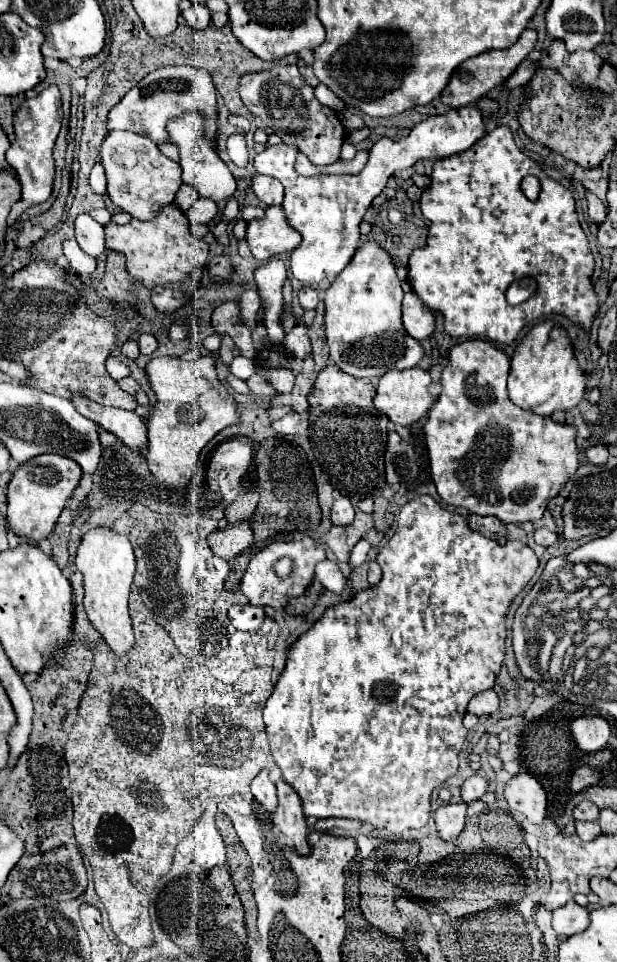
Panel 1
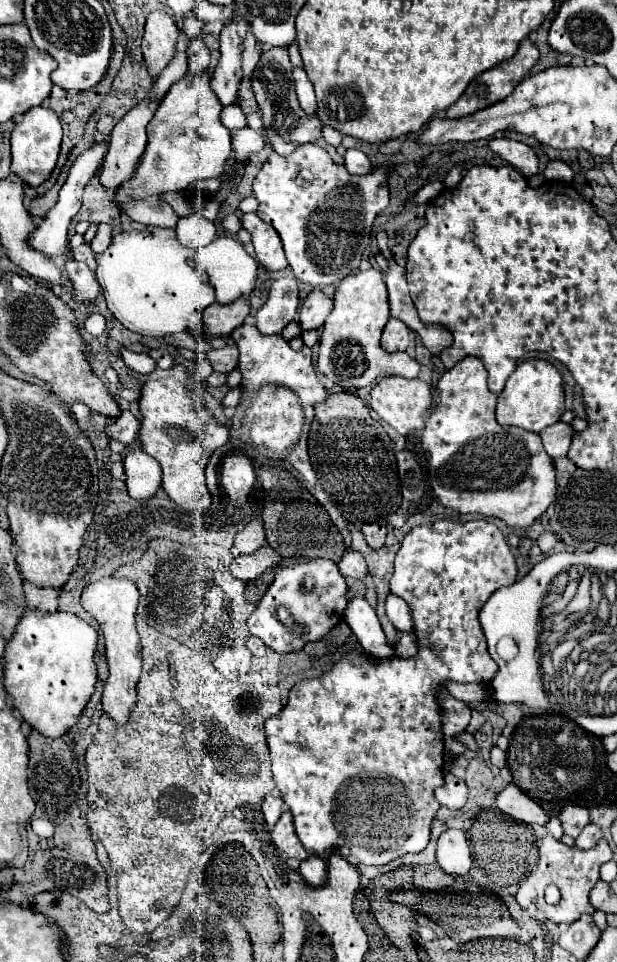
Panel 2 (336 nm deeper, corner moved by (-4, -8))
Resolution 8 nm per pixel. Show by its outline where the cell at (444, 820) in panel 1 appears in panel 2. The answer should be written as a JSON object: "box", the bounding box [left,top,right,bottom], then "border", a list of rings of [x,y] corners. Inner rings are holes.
{"box":[438,830,472,876],"border":[[[444,830],[438,838],[438,866],[452,876],[464,876],[472,868],[472,854],[468,846],[468,838],[462,830]]]}

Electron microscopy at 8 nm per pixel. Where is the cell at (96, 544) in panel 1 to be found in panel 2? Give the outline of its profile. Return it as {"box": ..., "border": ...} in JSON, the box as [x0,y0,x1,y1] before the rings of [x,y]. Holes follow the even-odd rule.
{"box":[82,576,142,724],"border":[[[106,576],[88,584],[82,590],[82,606],[98,620],[106,640],[106,660],[108,660],[110,676],[104,686],[102,706],[118,724],[126,724],[128,712],[136,702],[136,682],[142,670],[142,646],[134,624],[136,606],[138,606],[138,588],[128,578]]]}

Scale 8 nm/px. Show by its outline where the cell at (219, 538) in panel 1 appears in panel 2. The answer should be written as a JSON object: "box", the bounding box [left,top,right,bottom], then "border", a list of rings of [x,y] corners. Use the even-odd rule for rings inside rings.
{"box":[230,546,280,580],"border":[[[262,546],[260,550],[252,552],[252,554],[240,554],[232,560],[230,564],[230,572],[238,578],[238,580],[254,580],[258,578],[264,570],[276,566],[280,562],[280,556],[270,548],[270,546]]]}

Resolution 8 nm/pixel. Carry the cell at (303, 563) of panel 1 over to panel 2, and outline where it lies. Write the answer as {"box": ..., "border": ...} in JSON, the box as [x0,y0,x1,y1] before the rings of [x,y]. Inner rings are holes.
{"box":[248,558,348,652],"border":[[[316,558],[286,566],[276,572],[274,582],[248,618],[250,634],[262,638],[262,642],[276,652],[298,652],[306,642],[326,636],[328,630],[342,620],[348,604],[346,590],[346,580],[332,560]]]}

